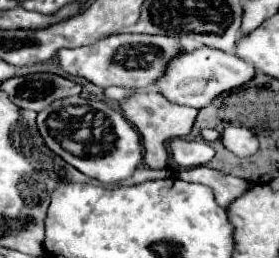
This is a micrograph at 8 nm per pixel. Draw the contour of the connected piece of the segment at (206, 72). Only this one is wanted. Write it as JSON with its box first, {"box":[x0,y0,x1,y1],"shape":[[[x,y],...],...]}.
{"box":[157,48,257,110],"shape":[[[197,48],[197,50],[187,50],[175,60],[171,60],[165,74],[159,78],[157,88],[169,102],[199,110],[209,106],[219,94],[247,84],[255,76],[255,72],[257,72],[255,66],[251,66],[249,62],[241,60],[235,54],[225,54],[213,48]]]}

